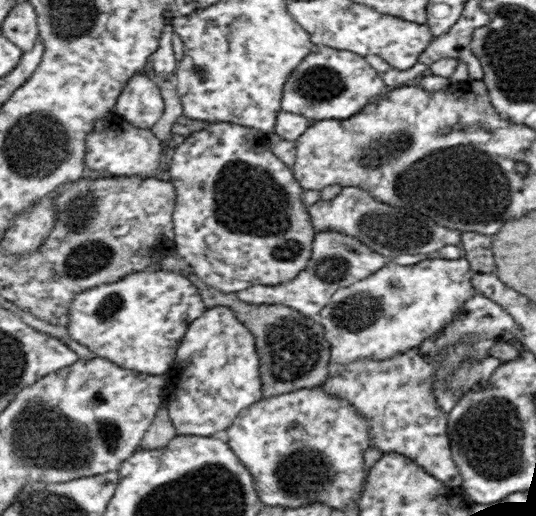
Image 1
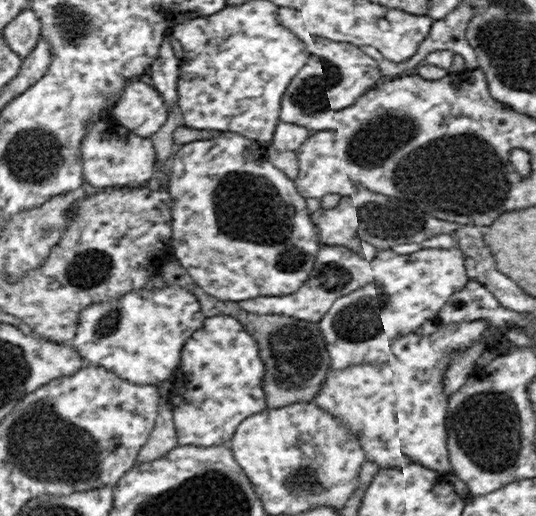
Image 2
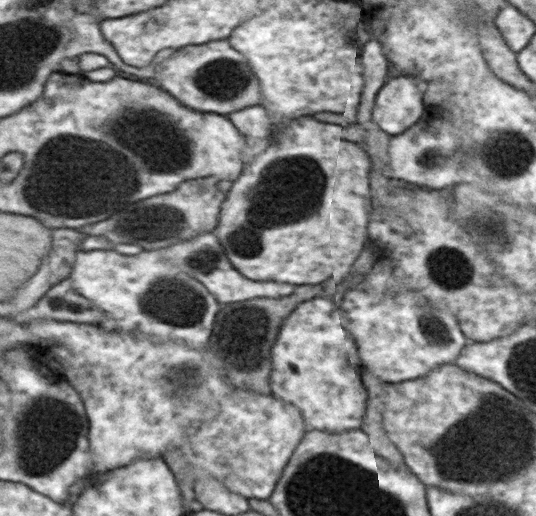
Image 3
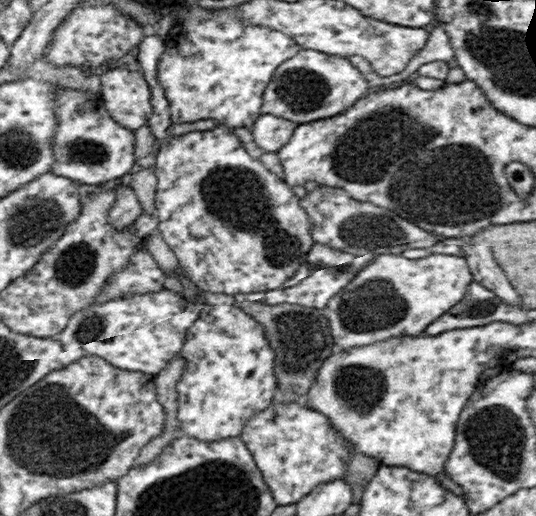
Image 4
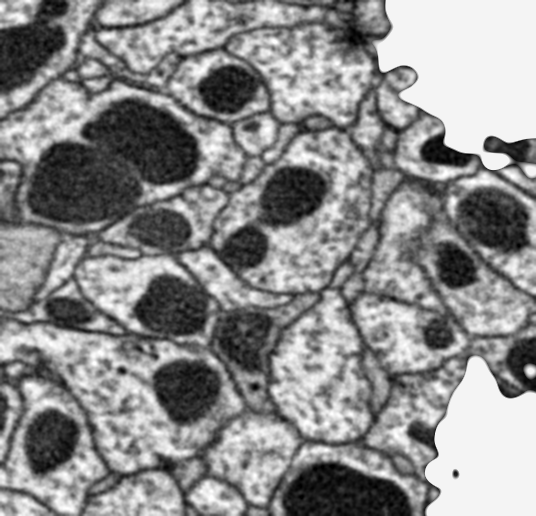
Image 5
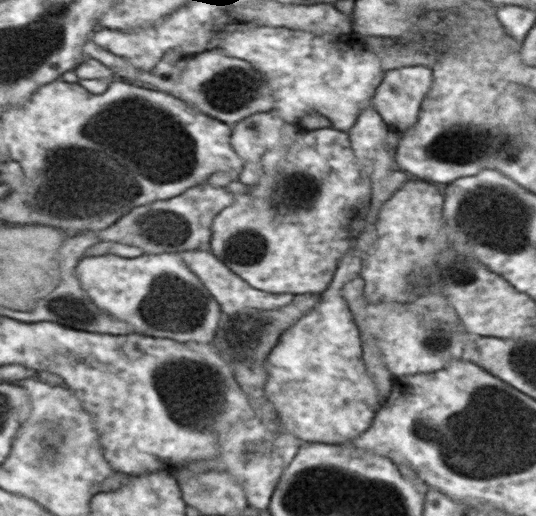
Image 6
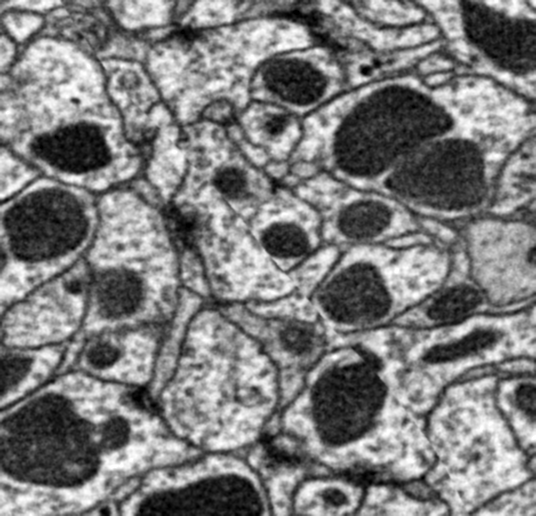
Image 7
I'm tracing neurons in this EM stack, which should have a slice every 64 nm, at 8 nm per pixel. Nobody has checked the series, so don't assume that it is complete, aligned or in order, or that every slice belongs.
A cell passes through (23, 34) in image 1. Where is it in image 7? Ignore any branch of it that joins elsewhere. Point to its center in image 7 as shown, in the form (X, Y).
(19, 26)

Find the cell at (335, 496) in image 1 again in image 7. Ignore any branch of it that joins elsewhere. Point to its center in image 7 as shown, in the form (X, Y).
(276, 459)

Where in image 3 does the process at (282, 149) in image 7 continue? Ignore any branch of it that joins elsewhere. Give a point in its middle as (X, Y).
(255, 123)

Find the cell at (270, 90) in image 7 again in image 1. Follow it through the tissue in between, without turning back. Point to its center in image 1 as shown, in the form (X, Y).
(329, 84)

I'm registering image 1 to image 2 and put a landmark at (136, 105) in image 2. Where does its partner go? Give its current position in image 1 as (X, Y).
(134, 95)

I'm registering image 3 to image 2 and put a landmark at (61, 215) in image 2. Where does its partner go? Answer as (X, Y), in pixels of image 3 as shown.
(476, 212)

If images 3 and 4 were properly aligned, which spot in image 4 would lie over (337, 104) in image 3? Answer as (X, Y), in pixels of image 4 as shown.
(189, 112)

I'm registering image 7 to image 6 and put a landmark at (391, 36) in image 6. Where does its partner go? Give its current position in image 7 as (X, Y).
(139, 28)

